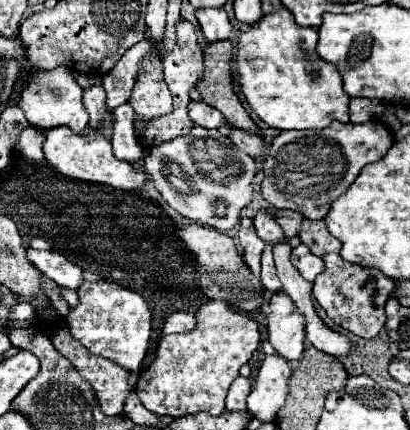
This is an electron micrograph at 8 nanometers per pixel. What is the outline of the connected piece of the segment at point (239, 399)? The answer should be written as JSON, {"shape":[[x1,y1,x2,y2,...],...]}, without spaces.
{"shape":[[237,377,227,395,227,411,247,411,247,395,251,393,251,383,245,377]]}

